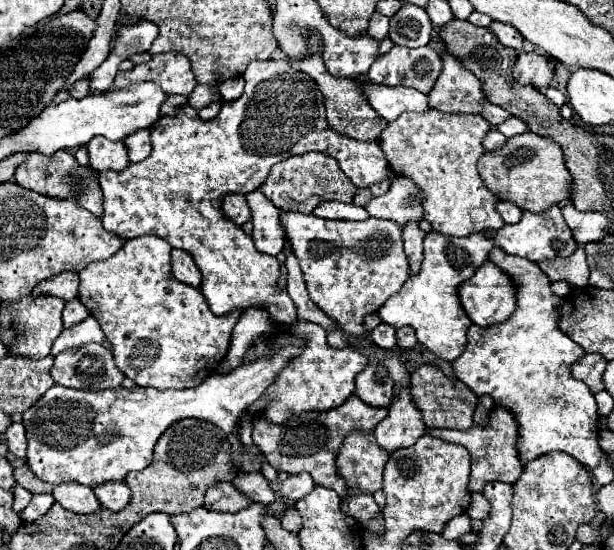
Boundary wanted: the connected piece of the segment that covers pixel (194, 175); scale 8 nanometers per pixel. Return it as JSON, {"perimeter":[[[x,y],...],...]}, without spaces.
{"perimeter":[[[267,59],[267,61],[253,61],[247,71],[243,73],[243,79],[245,79],[245,91],[243,95],[237,99],[237,101],[231,101],[231,103],[223,103],[221,105],[221,111],[215,119],[209,119],[209,121],[203,121],[197,111],[189,105],[181,105],[177,109],[177,113],[173,117],[169,115],[161,115],[159,121],[151,127],[151,155],[139,163],[129,163],[129,167],[125,167],[123,171],[103,171],[99,175],[99,185],[103,189],[103,197],[105,197],[105,215],[103,215],[103,227],[109,231],[109,233],[115,233],[117,237],[121,239],[133,239],[133,237],[139,237],[139,235],[157,235],[161,239],[165,239],[171,247],[177,247],[177,249],[185,249],[193,255],[197,267],[201,269],[201,275],[203,275],[203,281],[201,281],[201,291],[209,303],[209,309],[215,313],[215,315],[225,315],[227,311],[233,311],[233,309],[245,309],[245,307],[251,307],[251,305],[277,305],[277,307],[265,307],[271,315],[271,319],[275,323],[293,323],[297,319],[297,309],[295,304],[285,291],[277,291],[277,277],[279,277],[279,261],[271,255],[263,255],[255,249],[253,245],[253,239],[249,235],[243,233],[243,229],[235,223],[231,223],[231,219],[225,217],[225,213],[221,211],[221,203],[223,203],[223,197],[229,195],[229,193],[251,193],[255,189],[259,189],[259,185],[267,179],[269,175],[269,169],[279,163],[279,161],[285,161],[293,155],[303,155],[303,153],[311,153],[311,151],[317,151],[317,153],[325,153],[329,157],[333,157],[339,167],[343,169],[343,173],[353,181],[353,185],[357,187],[369,187],[373,183],[379,183],[379,181],[385,181],[389,179],[389,167],[387,167],[387,159],[379,147],[377,141],[357,141],[357,139],[351,139],[347,135],[341,135],[337,131],[333,131],[329,125],[327,125],[327,119],[325,119],[325,105],[323,105],[323,93],[319,91],[317,83],[305,75],[303,71],[295,71],[291,67],[291,63],[287,59]]]}

